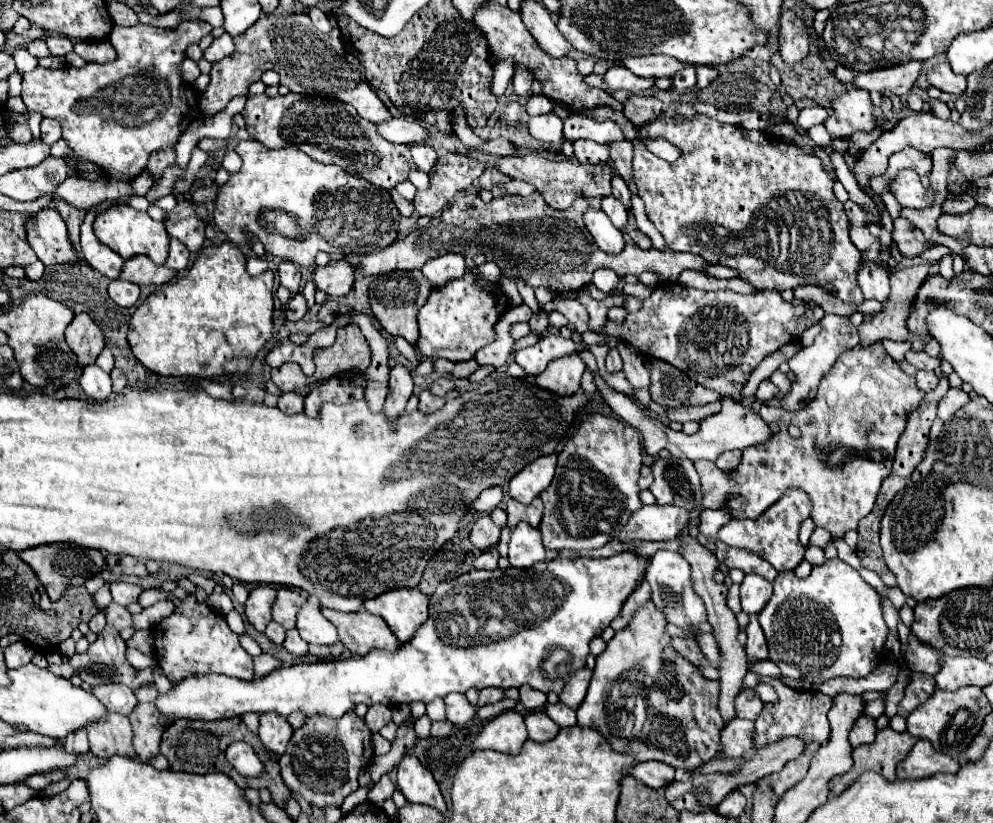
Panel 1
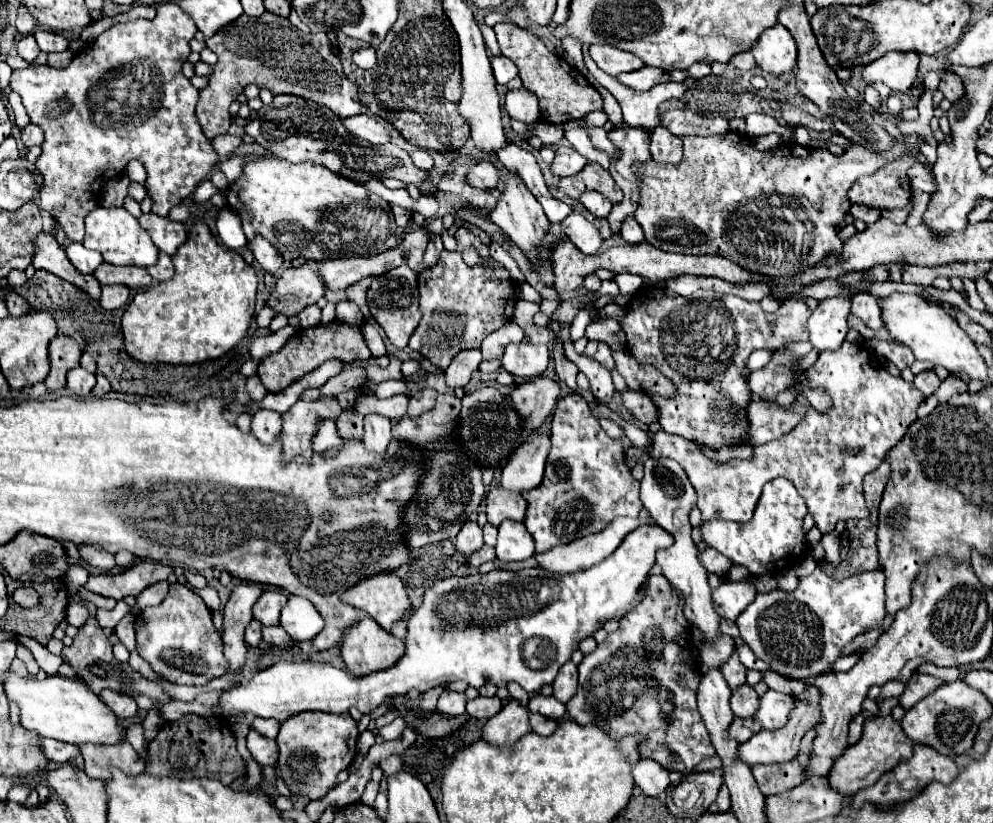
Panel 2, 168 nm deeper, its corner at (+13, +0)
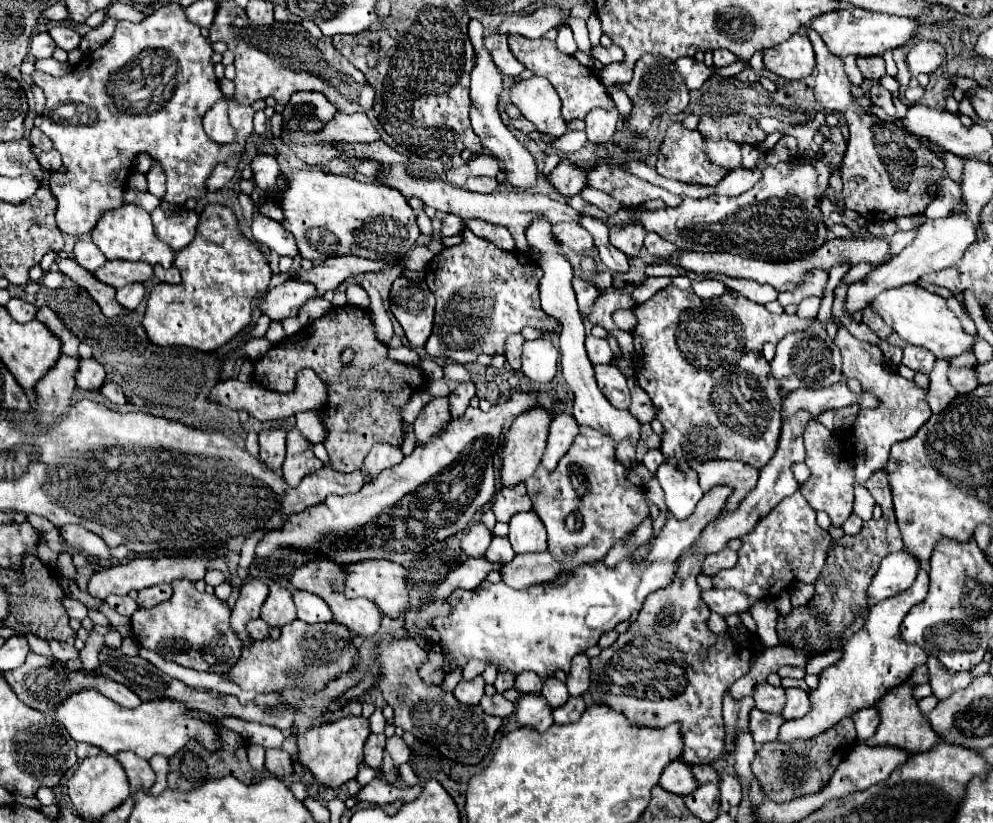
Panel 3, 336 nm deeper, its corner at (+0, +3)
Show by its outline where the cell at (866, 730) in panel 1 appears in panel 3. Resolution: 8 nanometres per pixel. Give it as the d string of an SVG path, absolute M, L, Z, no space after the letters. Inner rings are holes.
M864 708L864 710L854 712L852 720L856 724L856 738L864 742L864 740L874 736L874 732L878 728L878 722L880 722L880 716L878 716L876 708Z

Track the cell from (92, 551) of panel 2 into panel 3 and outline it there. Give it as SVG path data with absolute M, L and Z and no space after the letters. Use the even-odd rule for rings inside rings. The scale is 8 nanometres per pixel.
M70 524L66 528L60 528L60 532L62 532L62 538L66 540L68 546L74 546L76 550L80 550L86 556L104 558L104 560L112 558L108 544L100 536L92 534L90 530L86 530L82 526L76 526L76 524Z

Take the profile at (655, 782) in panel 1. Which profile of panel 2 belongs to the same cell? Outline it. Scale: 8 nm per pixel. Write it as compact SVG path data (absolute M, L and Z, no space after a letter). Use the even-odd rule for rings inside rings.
M641 759L633 767L633 779L635 785L641 787L649 797L659 797L671 785L669 771L651 759Z

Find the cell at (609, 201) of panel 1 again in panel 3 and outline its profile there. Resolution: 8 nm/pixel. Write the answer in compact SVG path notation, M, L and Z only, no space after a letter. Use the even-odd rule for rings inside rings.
M586 186L586 188L580 192L580 196L582 196L586 202L590 202L590 204L602 208L606 214L616 214L616 212L622 208L622 204L620 204L618 200L614 200L610 194L606 194L606 192L602 192L602 190L596 190L596 188L588 188L588 186Z

